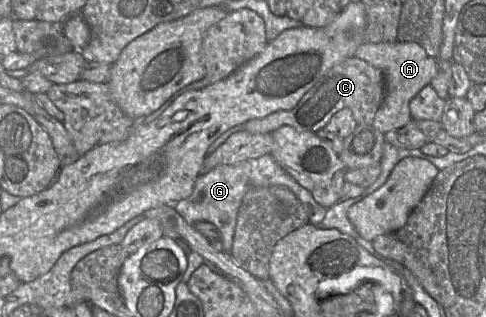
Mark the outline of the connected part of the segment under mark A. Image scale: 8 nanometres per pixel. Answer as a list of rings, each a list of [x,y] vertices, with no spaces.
[[[397,40],[394,42],[364,43],[357,48],[354,57],[378,68],[385,79],[385,96],[374,116],[372,125],[383,134],[405,126],[412,119],[409,103],[434,78],[438,59],[429,56],[416,43]]]

